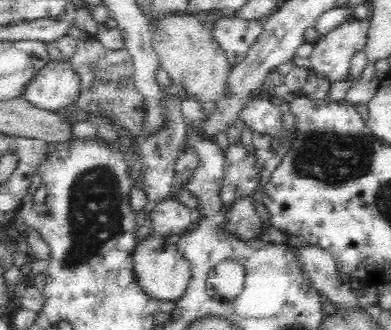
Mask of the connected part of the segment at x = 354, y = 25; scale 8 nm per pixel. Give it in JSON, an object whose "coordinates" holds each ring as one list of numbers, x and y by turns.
{"coordinates":[[352,18,334,28,334,30,331,30,328,34,324,34,319,41,313,44,313,51,309,56,311,63,309,70,315,71,328,83,348,80,350,62,355,52,363,50,364,44,366,44,368,31,368,21]]}

